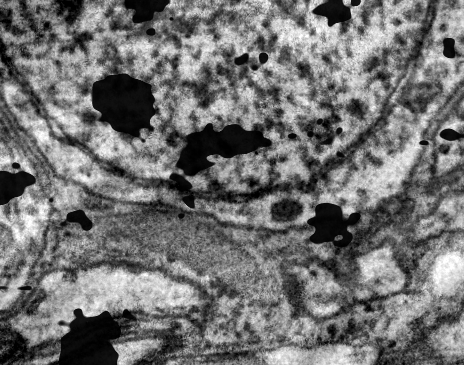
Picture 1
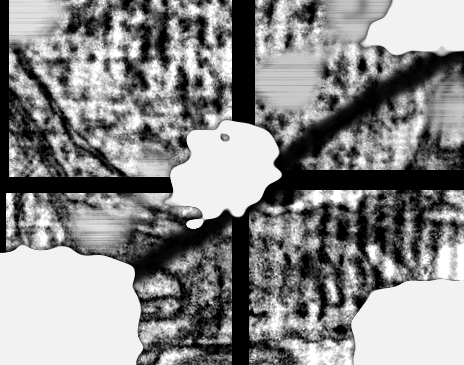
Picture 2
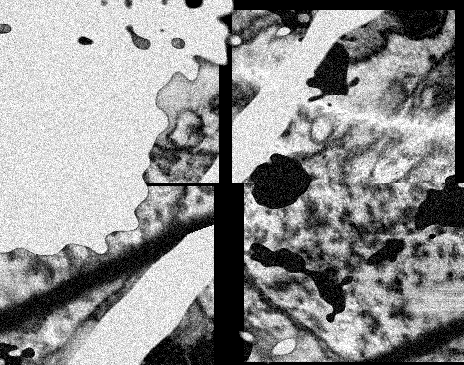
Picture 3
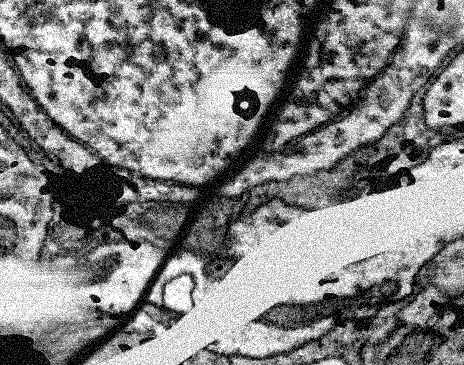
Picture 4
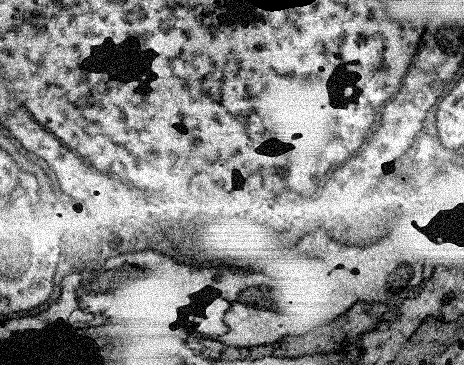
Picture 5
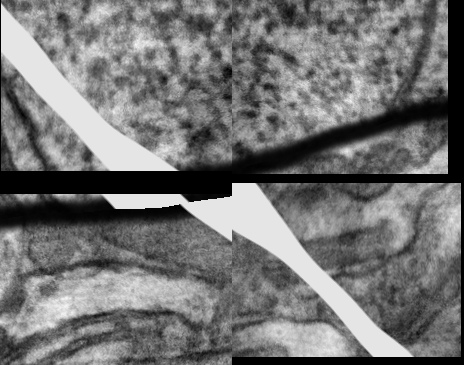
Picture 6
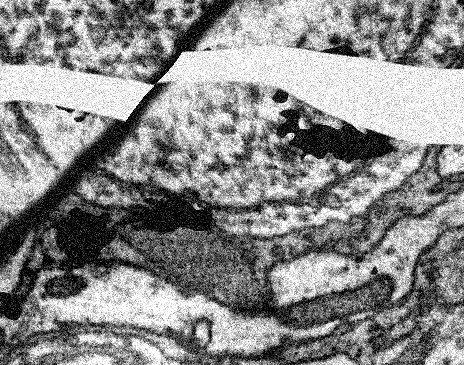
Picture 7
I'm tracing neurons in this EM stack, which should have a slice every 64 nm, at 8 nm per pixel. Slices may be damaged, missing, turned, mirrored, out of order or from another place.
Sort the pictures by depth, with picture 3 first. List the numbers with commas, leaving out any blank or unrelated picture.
3, 5, 4, 7, 6, 1, 2

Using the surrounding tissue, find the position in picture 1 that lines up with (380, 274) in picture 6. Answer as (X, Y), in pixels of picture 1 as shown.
(377, 309)

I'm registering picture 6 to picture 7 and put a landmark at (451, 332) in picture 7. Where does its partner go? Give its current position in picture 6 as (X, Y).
(455, 296)

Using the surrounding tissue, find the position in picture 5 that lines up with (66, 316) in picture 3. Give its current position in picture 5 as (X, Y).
(348, 181)

